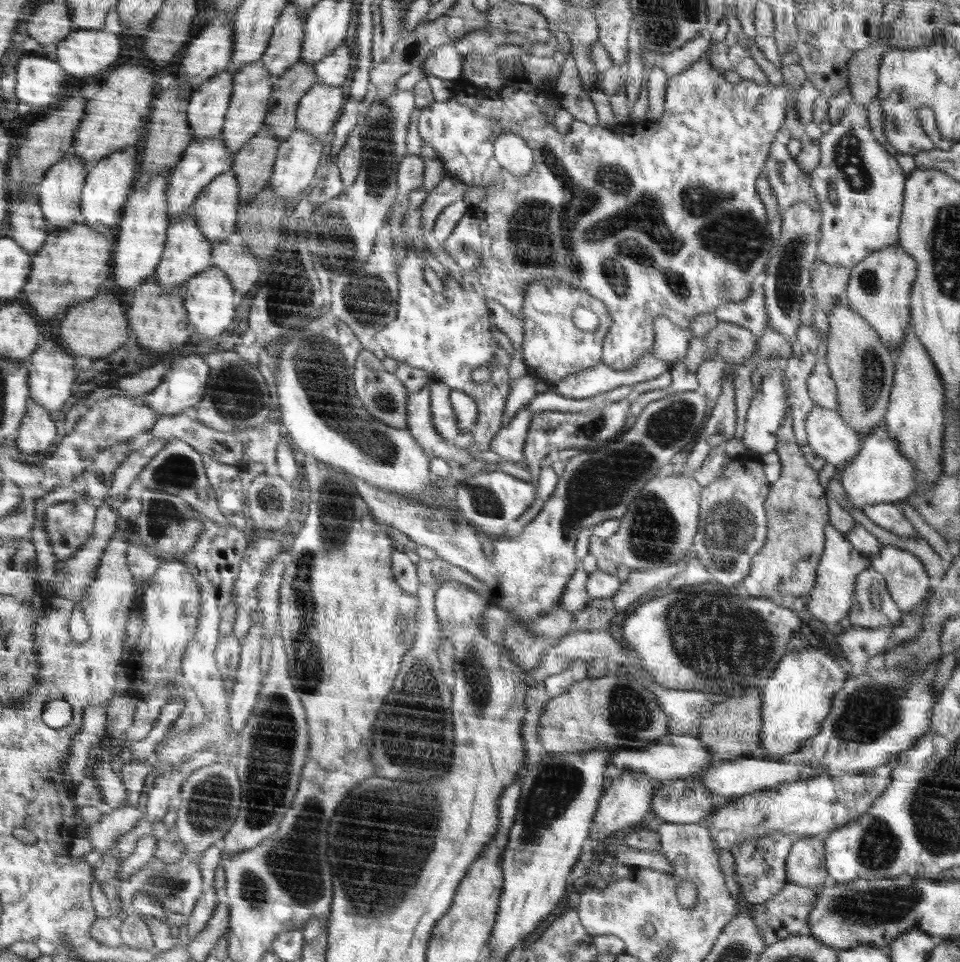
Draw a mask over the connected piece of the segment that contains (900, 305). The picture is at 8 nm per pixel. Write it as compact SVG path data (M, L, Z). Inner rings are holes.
M899 243L868 254L867 258L851 268L850 282L844 292L848 304L868 320L878 333L880 342L892 348L892 352L898 352L900 344L907 339L906 332L911 321L910 295L917 272L916 261Z

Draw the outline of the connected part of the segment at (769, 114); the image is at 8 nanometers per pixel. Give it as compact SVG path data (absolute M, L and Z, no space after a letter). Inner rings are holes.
M453 43L445 44L444 46L436 47L430 54L426 57L425 63L422 65L422 67L425 70L426 74L431 73L435 76L438 76L440 79L444 80L452 80L452 92L453 97L450 98L447 101L434 101L432 104L428 106L424 106L421 108L420 112L420 119L419 119L419 133L420 136L423 138L424 141L427 142L427 144L433 148L436 151L436 154L439 156L443 168L445 169L446 176L454 177L460 180L460 182L463 182L467 186L485 186L486 194L485 197L479 202L478 205L473 207L472 211L475 213L477 219L479 220L479 229L481 230L481 238L482 238L482 244L481 244L481 265L475 270L475 271L468 271L464 270L462 272L462 278L460 278L460 282L458 280L454 279L454 277L451 277L449 274L446 275L443 278L443 288L442 292L435 292L432 290L430 285L426 283L426 280L424 279L424 273L422 266L426 264L424 257L422 256L422 253L420 253L420 250L416 250L414 247L410 247L408 250L408 253L406 254L407 257L404 257L400 260L398 263L399 269L397 270L398 275L398 300L397 300L397 317L392 321L389 322L380 332L377 332L374 336L375 344L377 346L380 346L382 348L382 351L386 353L386 355L394 360L401 360L402 363L405 363L406 365L410 365L412 367L416 367L416 369L422 369L425 372L428 372L433 379L439 380L441 382L444 382L448 387L451 389L456 390L463 390L470 396L470 398L474 399L474 402L478 405L478 418L476 418L476 427L471 431L472 432L472 443L470 443L467 446L467 450L471 452L471 454L480 454L481 452L484 452L486 450L489 450L489 444L491 444L491 440L495 438L497 435L497 432L503 428L502 424L502 412L504 411L504 406L507 400L507 394L509 392L509 375L508 375L508 369L504 368L504 366L500 366L496 360L494 359L494 352L496 350L497 342L494 340L492 336L492 323L490 320L488 320L488 311L486 310L485 300L486 298L493 298L494 300L497 300L502 304L502 306L505 306L508 309L508 312L511 312L513 315L516 315L517 317L522 317L523 321L523 329L524 331L524 337L522 338L522 354L524 354L524 360L526 360L526 365L528 365L529 372L531 374L534 374L536 378L544 379L547 383L551 385L555 385L560 380L564 380L566 376L570 376L572 374L576 374L576 372L582 372L582 370L588 370L588 368L594 368L596 367L596 364L606 364L607 366L610 366L611 368L614 368L615 370L622 370L622 371L628 371L632 370L632 368L636 367L636 364L640 362L640 358L645 357L646 355L650 355L650 350L652 350L652 346L654 346L654 329L653 324L655 321L655 318L660 318L661 316L665 316L670 320L670 322L673 322L676 326L682 327L683 329L688 329L690 326L690 323L693 321L693 318L696 318L696 316L704 314L704 313L714 313L715 310L718 307L721 307L722 305L730 304L730 302L740 302L741 300L744 300L745 298L748 298L750 296L750 288L752 288L752 280L758 276L762 272L762 268L766 266L766 262L769 262L768 258L770 258L770 246L773 246L776 250L776 245L772 245L771 236L769 234L766 234L766 226L768 226L768 219L766 216L765 206L762 202L762 199L758 196L755 184L757 181L758 176L760 176L760 170L762 170L762 166L764 166L764 162L766 162L766 158L768 158L768 150L770 150L770 146L772 146L772 142L776 140L776 134L778 134L778 130L780 130L780 126L784 124L784 118L786 118L786 98L788 98L788 87L786 84L782 83L780 85L774 85L770 82L764 83L764 84L756 84L756 82L748 80L748 79L741 79L741 81L738 84L730 84L723 76L724 76L724 70L716 70L709 61L709 58L707 58L707 52L702 54L700 59L696 61L696 63L693 63L690 65L690 68L687 68L684 70L684 72L681 72L680 74L676 74L676 76L671 76L668 78L668 82L666 82L666 90L665 90L665 101L664 101L664 114L661 116L661 119L656 123L654 121L649 121L647 119L641 120L638 123L636 122L619 122L615 125L615 128L613 128L613 124L607 126L607 127L601 127L600 125L594 125L590 126L590 124L586 124L586 122L582 122L581 120L578 120L577 118L573 118L572 124L570 124L570 130L566 134L560 134L555 127L555 124L553 125L548 119L547 116L551 116L551 118L555 119L555 110L553 109L553 106L555 104L559 104L561 108L560 102L556 98L551 98L550 93L545 93L544 90L542 90L542 86L536 86L536 84L530 84L530 82L525 81L524 79L519 80L510 80L507 85L505 85L502 88L502 91L499 93L499 96L496 96L494 99L491 98L489 95L489 90L485 89L482 85L478 86L472 86L469 81L466 81L465 79L462 79L461 71L462 71L462 63L463 63L464 55L460 54L460 51L456 49L456 46ZM506 132L513 132L514 134L518 134L518 136L521 136L525 141L527 146L532 150L533 153L533 165L531 168L531 171L526 174L526 176L514 176L510 172L506 171L506 169L503 169L498 164L498 161L494 159L494 141L500 134ZM544 278L552 278L552 280L558 280L558 282L568 282L570 286L564 286L564 284L554 284L554 282L550 282L550 280L544 280ZM578 307L584 307L587 309L590 309L592 312L595 312L598 315L599 325L591 331L585 331L580 330L575 325L575 322L573 321L573 312ZM481 366L491 367L492 368L492 374L490 375L490 380L486 382L475 382L472 379L472 372Z

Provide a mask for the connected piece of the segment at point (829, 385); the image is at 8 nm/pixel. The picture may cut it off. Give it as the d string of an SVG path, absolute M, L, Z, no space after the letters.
M824 360L816 362L813 372L807 379L807 389L809 398L815 406L837 411L837 388Z

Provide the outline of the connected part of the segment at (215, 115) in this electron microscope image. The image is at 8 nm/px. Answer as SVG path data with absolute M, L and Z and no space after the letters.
M226 69L193 91L187 119L193 140L221 134L234 94L234 75Z

